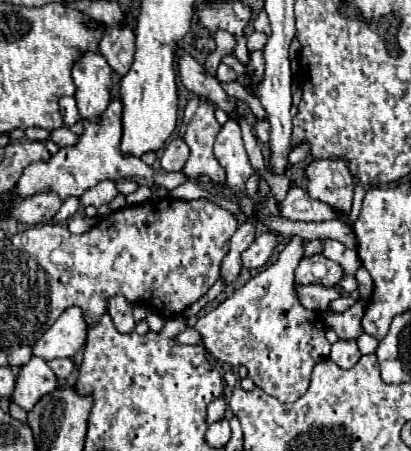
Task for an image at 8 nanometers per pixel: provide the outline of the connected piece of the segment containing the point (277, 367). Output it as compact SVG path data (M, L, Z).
M291 236L275 264L237 288L195 324L203 348L215 360L231 368L245 366L257 388L287 404L307 392L313 366L325 360L331 348L325 338L323 318L317 312L303 308L297 300L293 276L303 258L303 244L301 238Z

